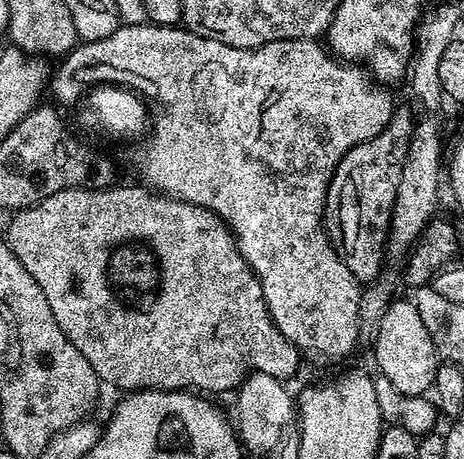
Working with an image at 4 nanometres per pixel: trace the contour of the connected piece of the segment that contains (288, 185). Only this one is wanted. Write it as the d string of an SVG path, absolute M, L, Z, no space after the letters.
M152 23L137 26L121 25L111 35L107 35L107 39L78 44L77 48L65 54L58 65L61 66L55 69L55 80L51 89L61 97L67 96L69 89L80 90L91 83L129 81L129 85L145 89L145 93L149 93L149 97L157 101L157 113L165 117L165 141L161 141L161 145L165 145L165 149L169 149L169 145L177 145L177 149L173 149L173 173L169 173L169 169L165 169L165 173L153 173L152 188L178 197L180 201L189 201L192 205L210 209L220 221L225 222L225 226L232 231L234 239L237 240L243 259L263 287L265 302L275 327L296 347L306 362L333 365L336 361L343 360L356 347L363 285L355 275L351 275L347 263L341 261L341 254L337 252L334 242L329 240L329 235L325 232L325 200L329 194L331 179L339 163L347 155L347 151L351 151L359 143L367 143L367 139L375 139L375 135L383 132L389 120L393 118L395 104L393 105L393 97L385 90L388 88L384 84L374 80L362 66L338 59L317 39L300 37L290 41L272 41L261 45L258 49L240 49L227 43L219 43L215 39L207 39L203 35L195 35L184 27Z

